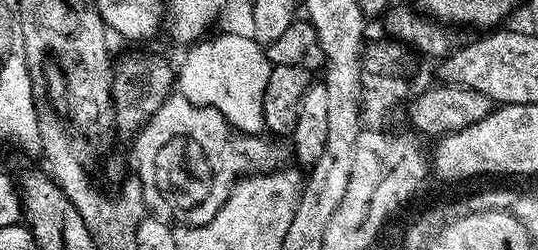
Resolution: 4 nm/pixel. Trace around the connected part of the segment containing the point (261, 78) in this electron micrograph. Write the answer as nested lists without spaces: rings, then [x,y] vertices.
[[[194,47],[189,50],[190,61],[186,61],[182,66],[177,66],[176,69],[176,89],[179,94],[182,94],[194,105],[201,105],[204,108],[215,108],[216,111],[224,117],[229,123],[231,129],[237,129],[240,133],[261,134],[266,129],[264,123],[264,91],[268,87],[268,79],[270,78],[271,64],[270,60],[266,58],[265,48],[253,47],[254,49],[198,49],[202,47]]]

